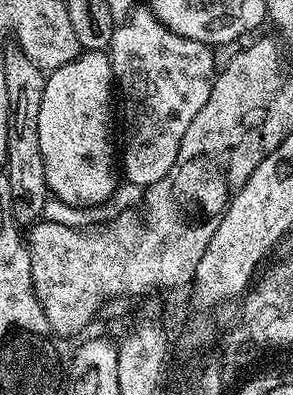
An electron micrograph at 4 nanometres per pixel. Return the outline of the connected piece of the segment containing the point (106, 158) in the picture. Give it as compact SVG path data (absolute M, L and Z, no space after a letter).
M84 51L74 61L47 72L42 109L38 109L38 145L42 145L48 190L55 198L75 207L98 207L115 193L118 159L112 156L112 103L114 107L112 60L105 52Z

